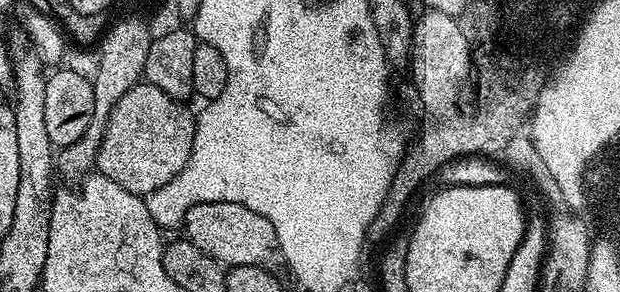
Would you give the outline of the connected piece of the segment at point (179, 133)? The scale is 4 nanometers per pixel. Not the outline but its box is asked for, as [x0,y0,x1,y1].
[97,85,196,198]

